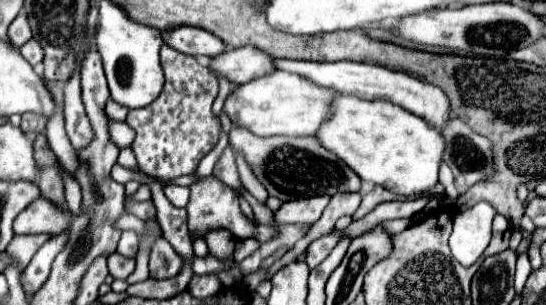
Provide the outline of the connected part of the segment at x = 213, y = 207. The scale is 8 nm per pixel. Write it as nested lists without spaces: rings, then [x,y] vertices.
[[[217,177],[197,179],[191,185],[191,199],[187,203],[187,215],[189,215],[191,235],[205,235],[209,229],[215,229],[215,227],[229,229],[237,237],[237,240],[255,239],[259,243],[267,243],[277,235],[277,231],[273,227],[255,223],[247,215],[243,215],[243,211],[239,207],[239,195],[231,187],[221,183]]]

